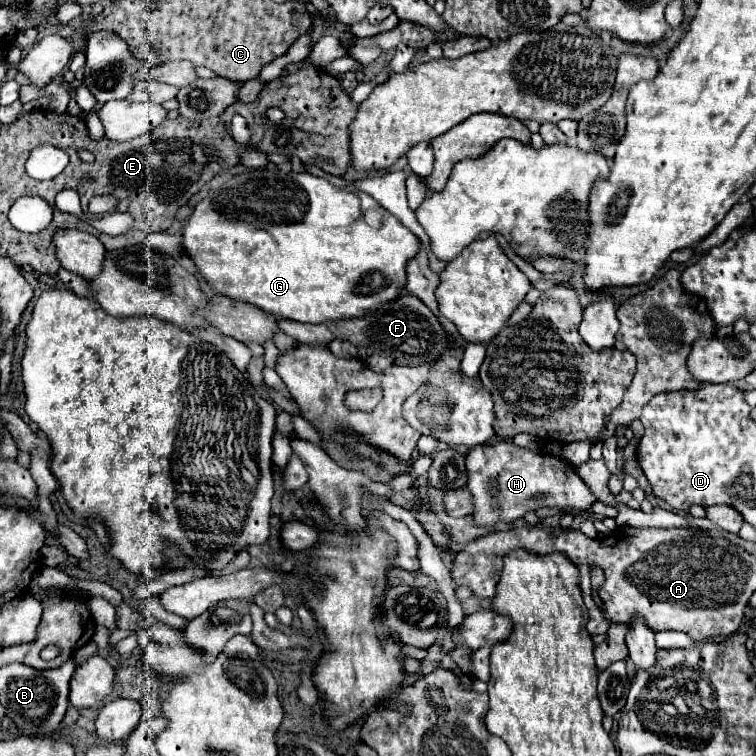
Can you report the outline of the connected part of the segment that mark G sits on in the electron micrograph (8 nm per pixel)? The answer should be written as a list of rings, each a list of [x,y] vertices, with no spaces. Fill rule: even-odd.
[[[261,167],[249,173],[243,173],[235,177],[239,183],[231,189],[219,189],[219,193],[209,193],[203,201],[197,203],[195,211],[187,219],[185,225],[185,235],[183,235],[183,247],[187,255],[193,259],[197,271],[203,275],[207,283],[213,285],[215,293],[233,297],[237,301],[251,303],[267,313],[273,313],[277,317],[293,319],[293,321],[303,321],[303,323],[321,323],[321,321],[335,321],[335,319],[353,319],[353,317],[363,317],[367,311],[373,311],[381,307],[387,301],[393,301],[399,297],[401,289],[407,285],[407,273],[405,267],[407,263],[417,255],[419,251],[419,239],[401,225],[401,221],[383,209],[373,197],[367,193],[359,193],[355,189],[339,189],[331,185],[329,181],[309,175],[309,173],[295,173],[295,171],[281,171],[275,167]]]

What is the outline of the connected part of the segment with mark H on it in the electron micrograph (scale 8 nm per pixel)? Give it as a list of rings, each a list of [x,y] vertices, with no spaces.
[[[497,441],[473,447],[467,453],[465,463],[469,469],[469,489],[475,503],[475,515],[469,519],[477,525],[513,523],[527,511],[537,511],[541,507],[589,509],[597,501],[585,481],[577,477],[571,463],[549,453],[517,447],[513,441]]]

